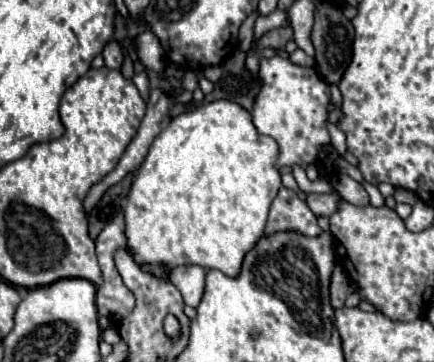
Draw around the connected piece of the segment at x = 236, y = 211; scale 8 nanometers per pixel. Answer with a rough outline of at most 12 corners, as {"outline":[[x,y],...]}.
{"outline":[[218,99],[154,139],[124,215],[156,277],[236,277],[278,143]]}

